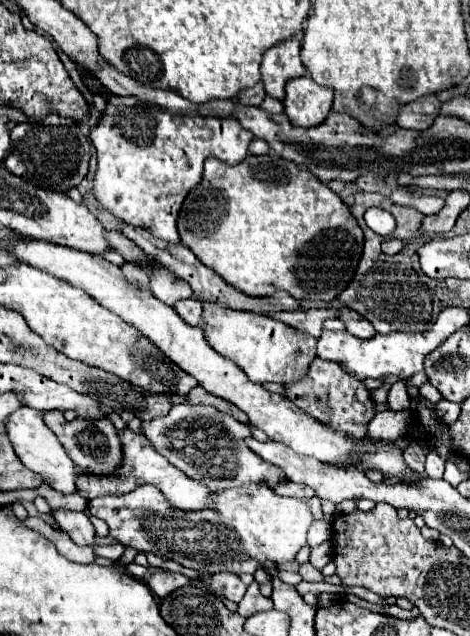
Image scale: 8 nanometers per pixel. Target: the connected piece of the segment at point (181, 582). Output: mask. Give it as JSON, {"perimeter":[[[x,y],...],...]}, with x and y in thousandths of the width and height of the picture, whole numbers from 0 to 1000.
{"perimeter":[[[328,898],[315,907],[315,923],[336,939],[353,939],[362,929],[370,929],[379,923],[391,923],[396,917],[400,917],[396,904],[387,904],[387,901],[362,901],[362,898]]]}

